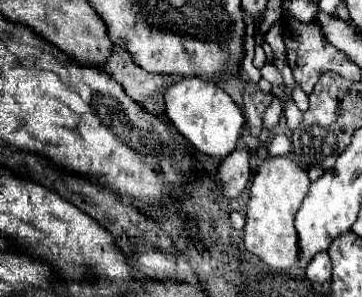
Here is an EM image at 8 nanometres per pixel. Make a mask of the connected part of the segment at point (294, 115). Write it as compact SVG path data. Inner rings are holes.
M287 101L285 119L287 119L287 129L289 129L291 133L299 127L299 123L301 123L301 119L303 119L303 113L297 109L297 105L295 105L293 101Z

